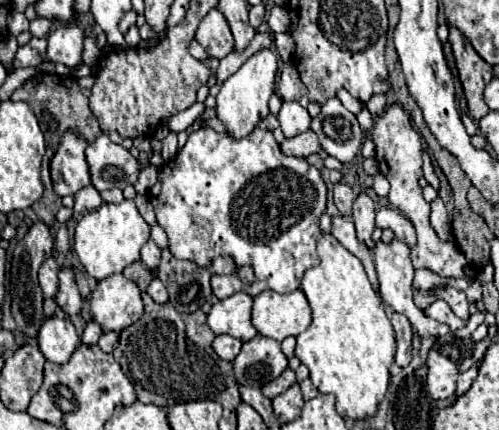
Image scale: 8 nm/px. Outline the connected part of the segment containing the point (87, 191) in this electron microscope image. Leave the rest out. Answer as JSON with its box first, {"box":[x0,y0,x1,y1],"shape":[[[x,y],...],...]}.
{"box":[75,186,101,212],"shape":[[[87,186],[83,190],[79,190],[75,194],[75,212],[89,212],[89,210],[95,210],[99,204],[101,204],[101,196],[99,196],[99,190],[95,186]]]}

